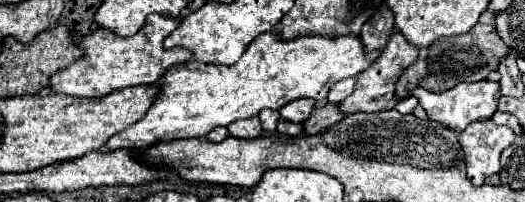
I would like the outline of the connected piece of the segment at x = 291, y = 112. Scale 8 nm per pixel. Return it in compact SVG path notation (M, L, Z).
M296 99L296 101L286 103L280 109L280 115L286 121L292 121L292 123L304 123L310 117L312 109L314 109L314 101L312 99Z

